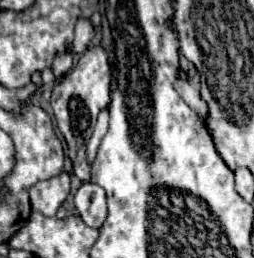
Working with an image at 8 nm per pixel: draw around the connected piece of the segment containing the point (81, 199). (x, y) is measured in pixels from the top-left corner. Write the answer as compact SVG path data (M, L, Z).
M82 182L82 186L74 194L74 204L76 204L80 218L90 228L100 228L108 216L106 192L94 182Z

